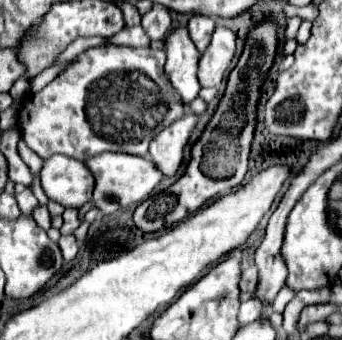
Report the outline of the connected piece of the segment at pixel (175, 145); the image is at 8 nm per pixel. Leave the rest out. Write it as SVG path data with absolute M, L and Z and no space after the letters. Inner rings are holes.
M186 111L182 119L174 121L170 127L160 131L158 137L152 139L150 159L158 167L158 171L162 171L164 177L172 177L178 171L182 157L184 157L184 147L188 143L190 133L196 127L196 121L198 117Z

